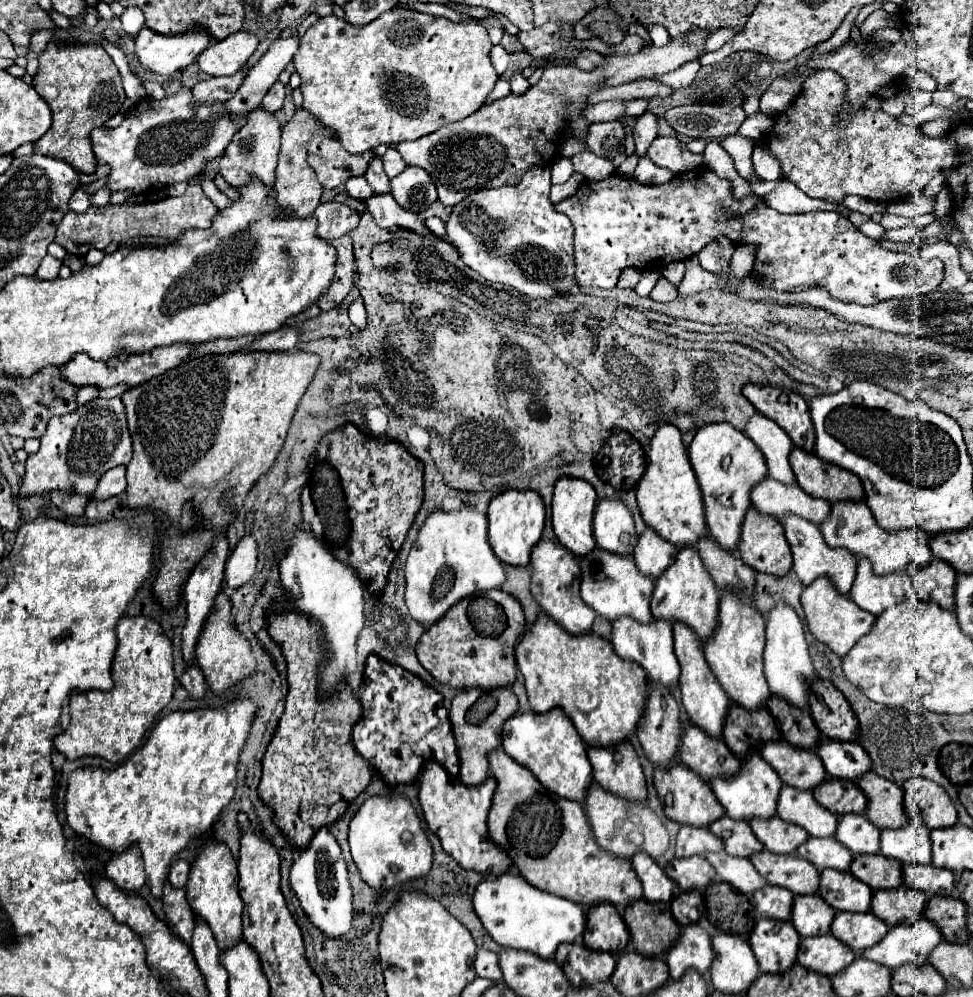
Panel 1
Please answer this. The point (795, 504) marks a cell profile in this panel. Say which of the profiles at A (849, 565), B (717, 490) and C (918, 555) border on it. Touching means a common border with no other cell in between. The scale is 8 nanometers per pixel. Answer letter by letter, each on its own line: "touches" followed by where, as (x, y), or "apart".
A: touches (801, 517)
B: touches (753, 486)
C: touches (827, 516)

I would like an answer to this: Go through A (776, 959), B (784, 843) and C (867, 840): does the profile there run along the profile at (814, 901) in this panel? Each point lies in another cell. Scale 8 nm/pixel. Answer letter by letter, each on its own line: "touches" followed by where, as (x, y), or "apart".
A: touches (794, 928)
B: apart
C: apart

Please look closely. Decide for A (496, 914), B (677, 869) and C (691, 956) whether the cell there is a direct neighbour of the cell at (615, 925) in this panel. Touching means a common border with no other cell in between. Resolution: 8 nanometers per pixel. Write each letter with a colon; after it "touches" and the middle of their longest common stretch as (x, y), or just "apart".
A: touches (585, 924)
B: apart
C: apart

